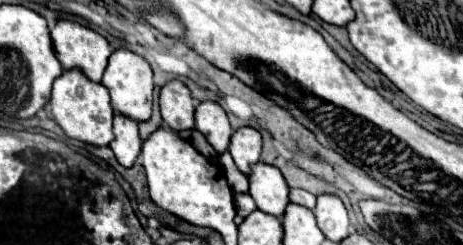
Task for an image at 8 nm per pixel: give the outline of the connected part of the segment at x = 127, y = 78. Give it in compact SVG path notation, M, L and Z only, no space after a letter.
M115 50L109 58L109 66L105 70L105 76L101 84L109 90L111 94L111 106L115 114L127 116L135 122L147 122L151 118L151 108L153 108L153 72L151 66L145 58L129 52L129 50Z

